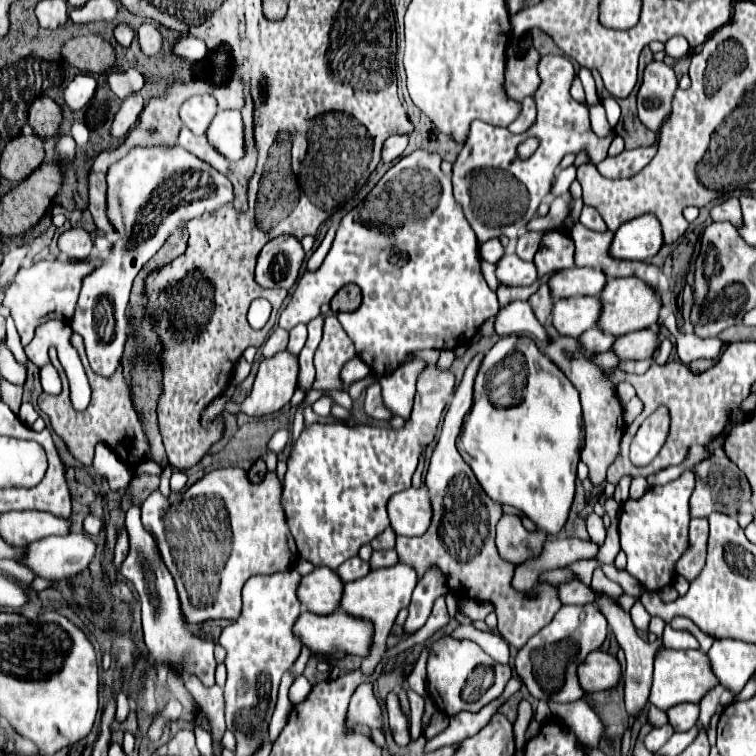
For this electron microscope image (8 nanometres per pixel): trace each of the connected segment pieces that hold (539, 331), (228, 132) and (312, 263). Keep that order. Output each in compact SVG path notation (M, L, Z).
M513 301L505 309L499 311L497 315L497 335L521 335L521 333L531 333L539 341L549 343L549 331L535 319L531 305L527 301Z
M217 111L205 135L225 159L237 161L243 157L243 123L239 111Z
M337 220L337 226L336 223L334 223L328 229L326 236L321 242L320 246L313 252L311 257L309 257L309 261L307 261L307 269L317 269L317 267L319 267L319 265L321 265L321 263L324 261L331 248L339 222L340 221Z

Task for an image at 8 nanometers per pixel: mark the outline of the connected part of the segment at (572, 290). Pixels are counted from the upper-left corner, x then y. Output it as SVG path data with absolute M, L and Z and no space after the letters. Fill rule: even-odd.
M571 267L549 277L547 285L553 299L565 297L597 297L605 287L607 277L597 267Z

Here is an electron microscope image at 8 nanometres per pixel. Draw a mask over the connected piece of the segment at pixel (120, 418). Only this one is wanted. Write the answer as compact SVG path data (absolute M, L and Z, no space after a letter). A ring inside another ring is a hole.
M73 333L71 343L79 353L91 386L91 403L89 403L89 407L85 411L75 411L73 405L71 405L71 399L69 399L69 385L67 385L67 379L65 379L61 395L41 395L39 397L39 409L49 417L53 431L63 439L69 453L81 465L87 467L89 463L93 463L97 443L107 443L117 453L121 451L119 457L123 457L123 461L127 461L127 465L131 465L131 467L137 465L139 461L143 461L147 457L149 441L147 441L147 437L145 437L145 433L141 429L141 423L137 419L137 413L133 409L131 391L129 391L129 385L127 385L125 375L123 375L123 365L121 365L121 369L117 369L117 373L113 377L100 377L92 372L82 337ZM123 449L125 449L125 453L123 453Z

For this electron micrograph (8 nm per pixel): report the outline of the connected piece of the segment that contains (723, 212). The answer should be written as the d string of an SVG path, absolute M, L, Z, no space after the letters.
M727 197L721 203L715 203L711 207L711 219L713 221L731 221L735 227L741 225L741 207L737 197Z

